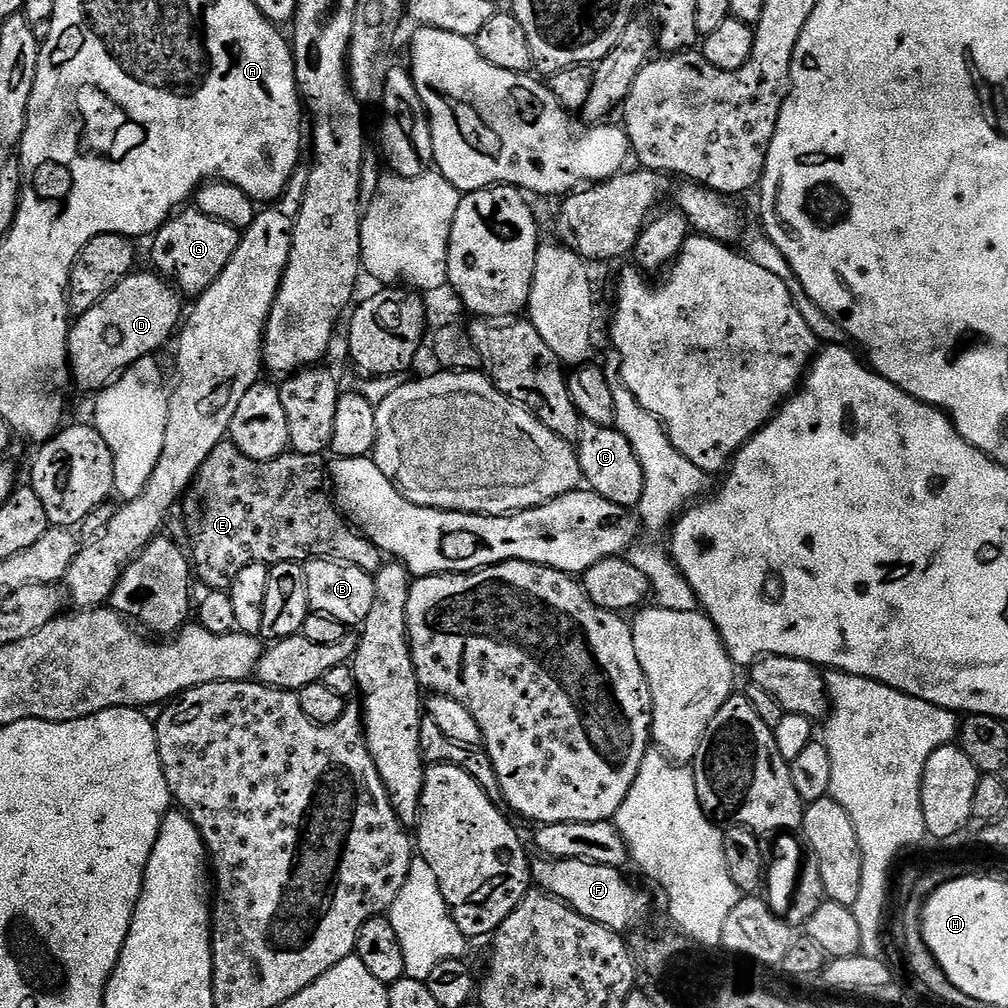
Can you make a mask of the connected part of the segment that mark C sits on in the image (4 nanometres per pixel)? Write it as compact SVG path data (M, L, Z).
M585 423L578 441L580 474L583 483L597 492L606 502L614 502L629 510L635 509L642 498L644 475L642 466L626 438L616 427L603 428L597 424Z

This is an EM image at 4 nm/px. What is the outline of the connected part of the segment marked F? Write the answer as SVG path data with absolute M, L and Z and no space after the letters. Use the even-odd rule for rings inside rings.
M576 859L541 861L531 863L535 885L541 891L558 897L583 917L590 918L599 925L605 925L622 934L639 927L650 910L649 896L644 892L633 890L617 868Z

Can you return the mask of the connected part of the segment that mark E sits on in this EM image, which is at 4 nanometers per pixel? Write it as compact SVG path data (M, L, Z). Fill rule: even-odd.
M225 442L214 446L214 454L210 454L210 458L206 458L206 462L202 462L202 466L198 470L195 479L192 481L191 487L188 488L186 495L182 500L182 509L186 515L192 519L192 552L190 548L190 567L194 573L195 579L200 580L208 590L227 590L231 588L234 578L238 578L239 572L250 566L251 564L274 565L278 562L303 562L306 560L341 560L343 564L353 564L362 570L375 574L380 569L382 563L382 553L379 548L374 547L372 541L367 536L356 531L347 520L344 519L339 507L334 503L333 497L330 495L329 489L326 487L326 460L323 455L311 456L310 454L302 454L301 452L293 452L291 450L283 452L278 458L267 460L266 462L258 462L254 458L246 458L246 454L242 454L242 450L238 450L238 446L234 446L230 442Z

